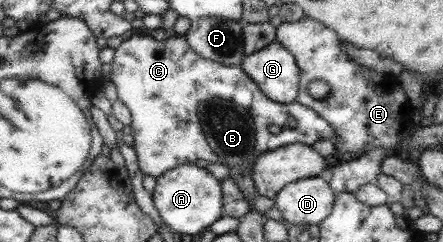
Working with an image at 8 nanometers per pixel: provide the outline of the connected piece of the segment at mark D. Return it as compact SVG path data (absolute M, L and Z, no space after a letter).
M311 177L287 184L272 200L285 225L318 226L330 215L333 198L327 182Z

